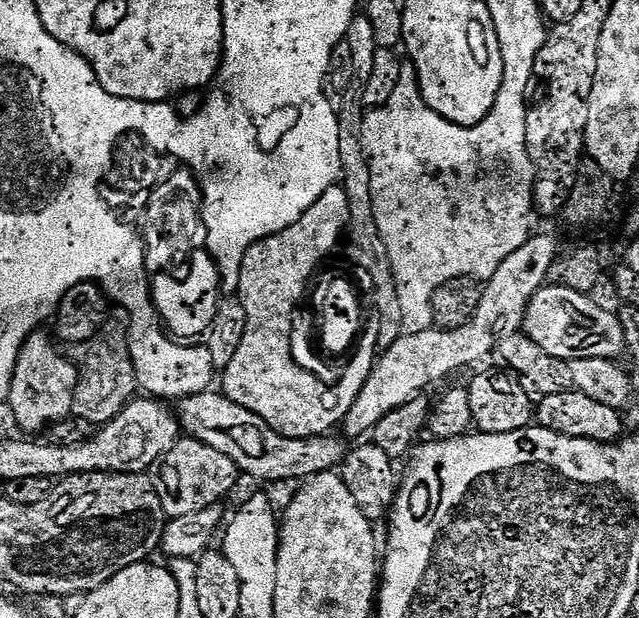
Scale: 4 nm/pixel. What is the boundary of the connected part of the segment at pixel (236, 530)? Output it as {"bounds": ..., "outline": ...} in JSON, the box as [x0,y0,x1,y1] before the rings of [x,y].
{"bounds":[221,493,277,601],"outline":[[[255,493],[244,503],[235,518],[225,525],[227,534],[223,537],[221,552],[227,557],[232,569],[237,573],[237,579],[242,585],[242,600],[259,601],[270,594],[273,589],[273,574],[275,572],[275,555],[277,552],[277,517],[271,514],[271,501],[263,493]]]}

